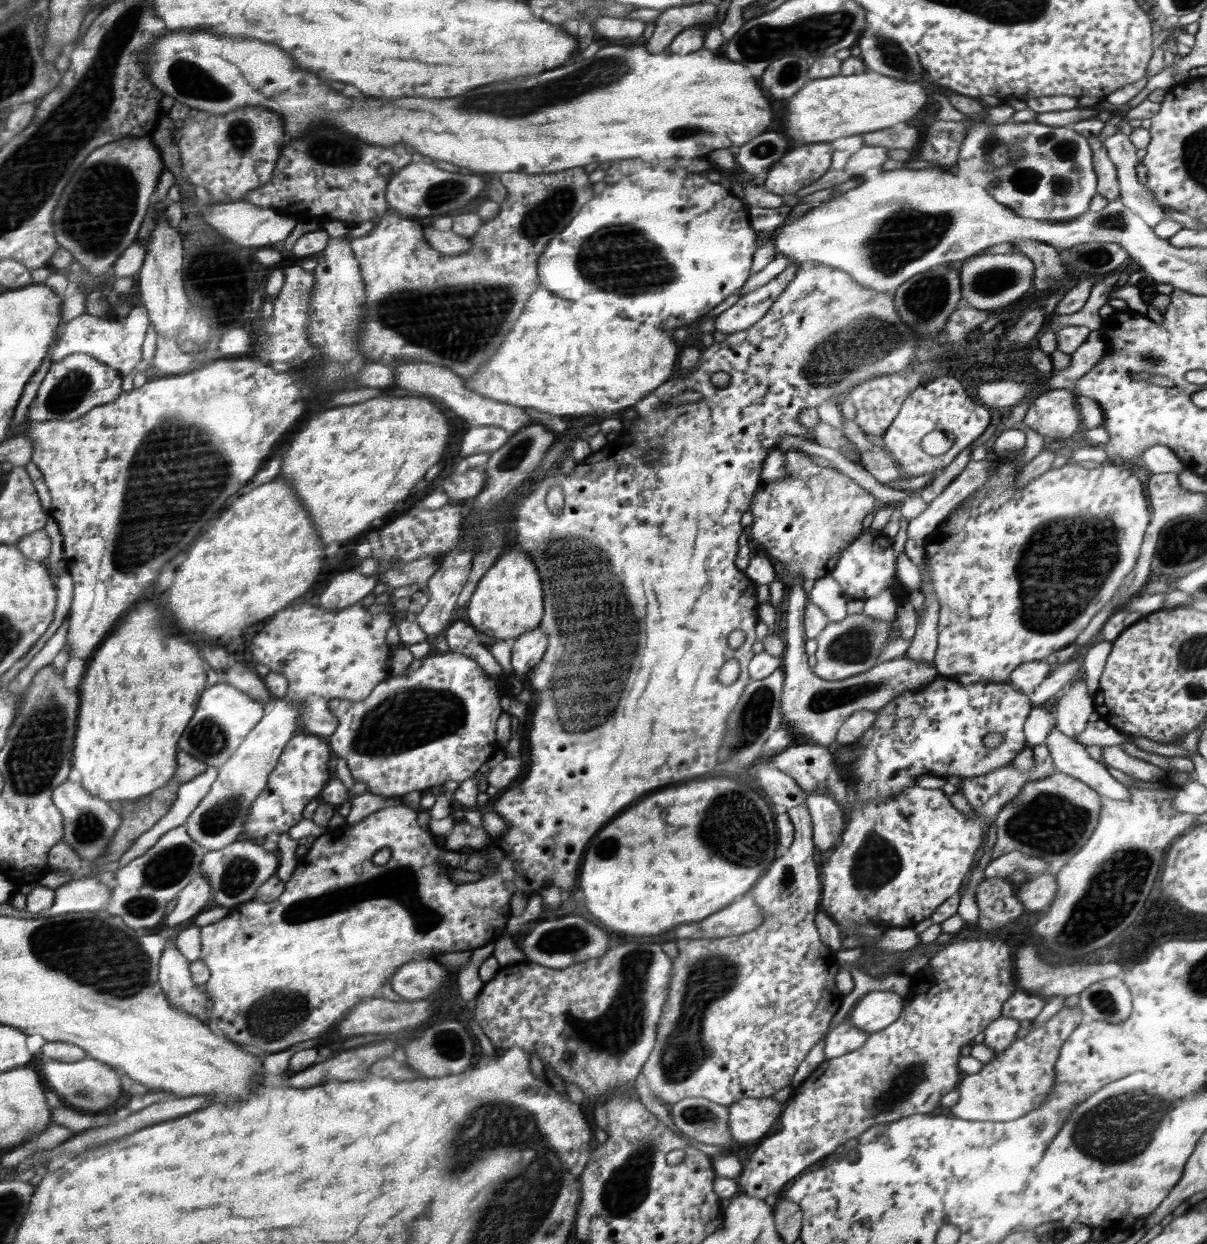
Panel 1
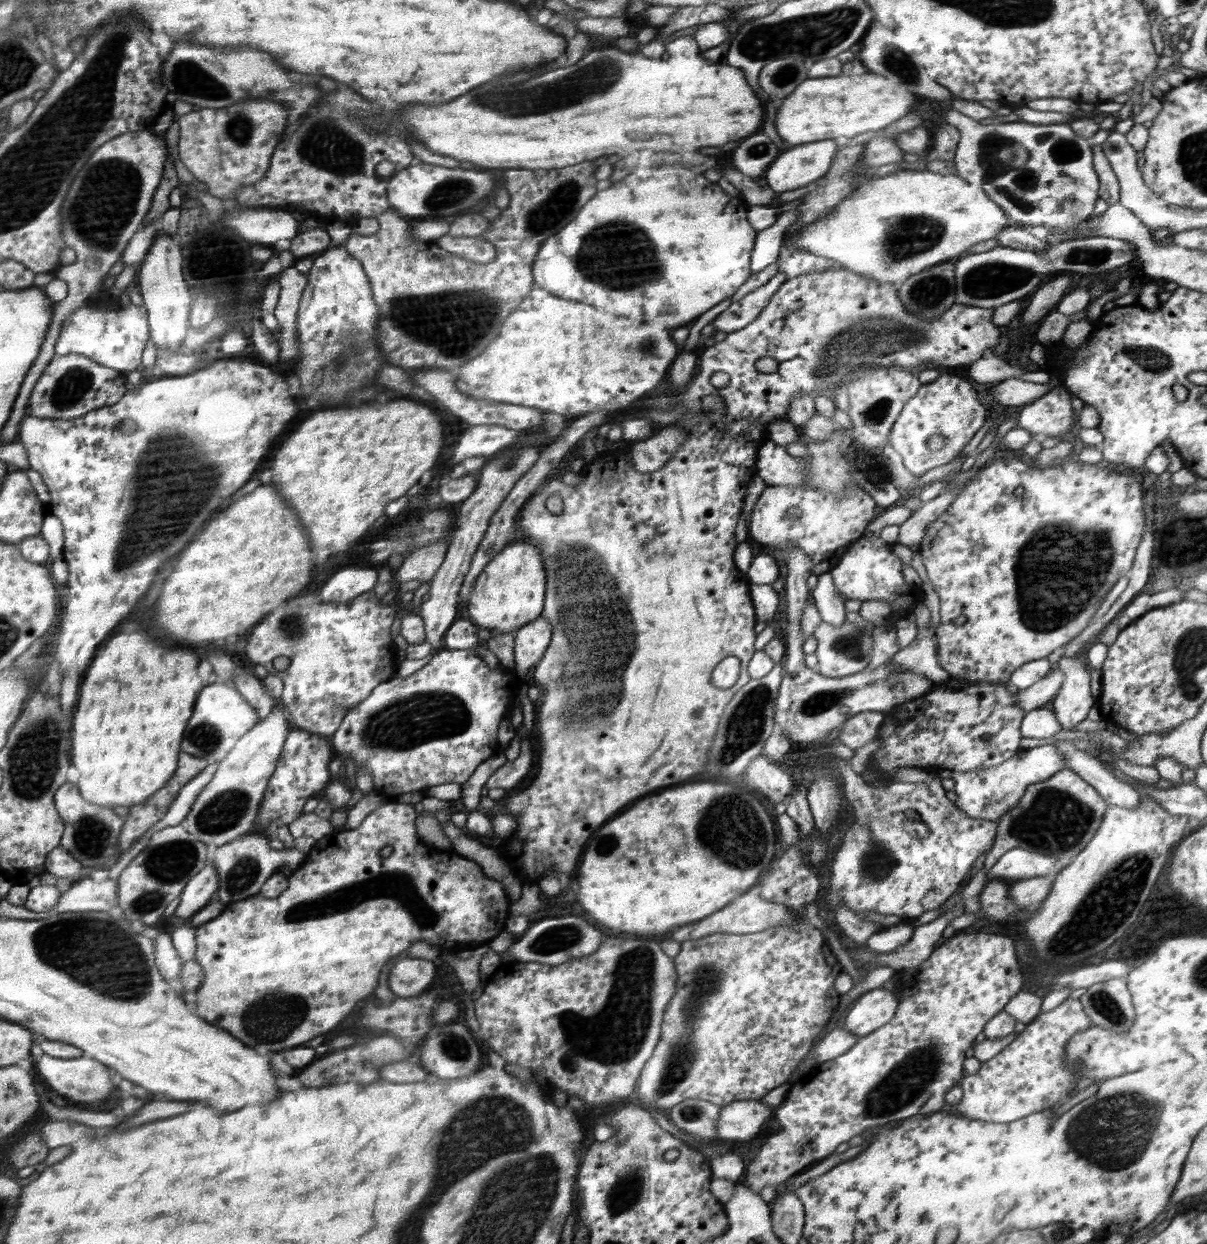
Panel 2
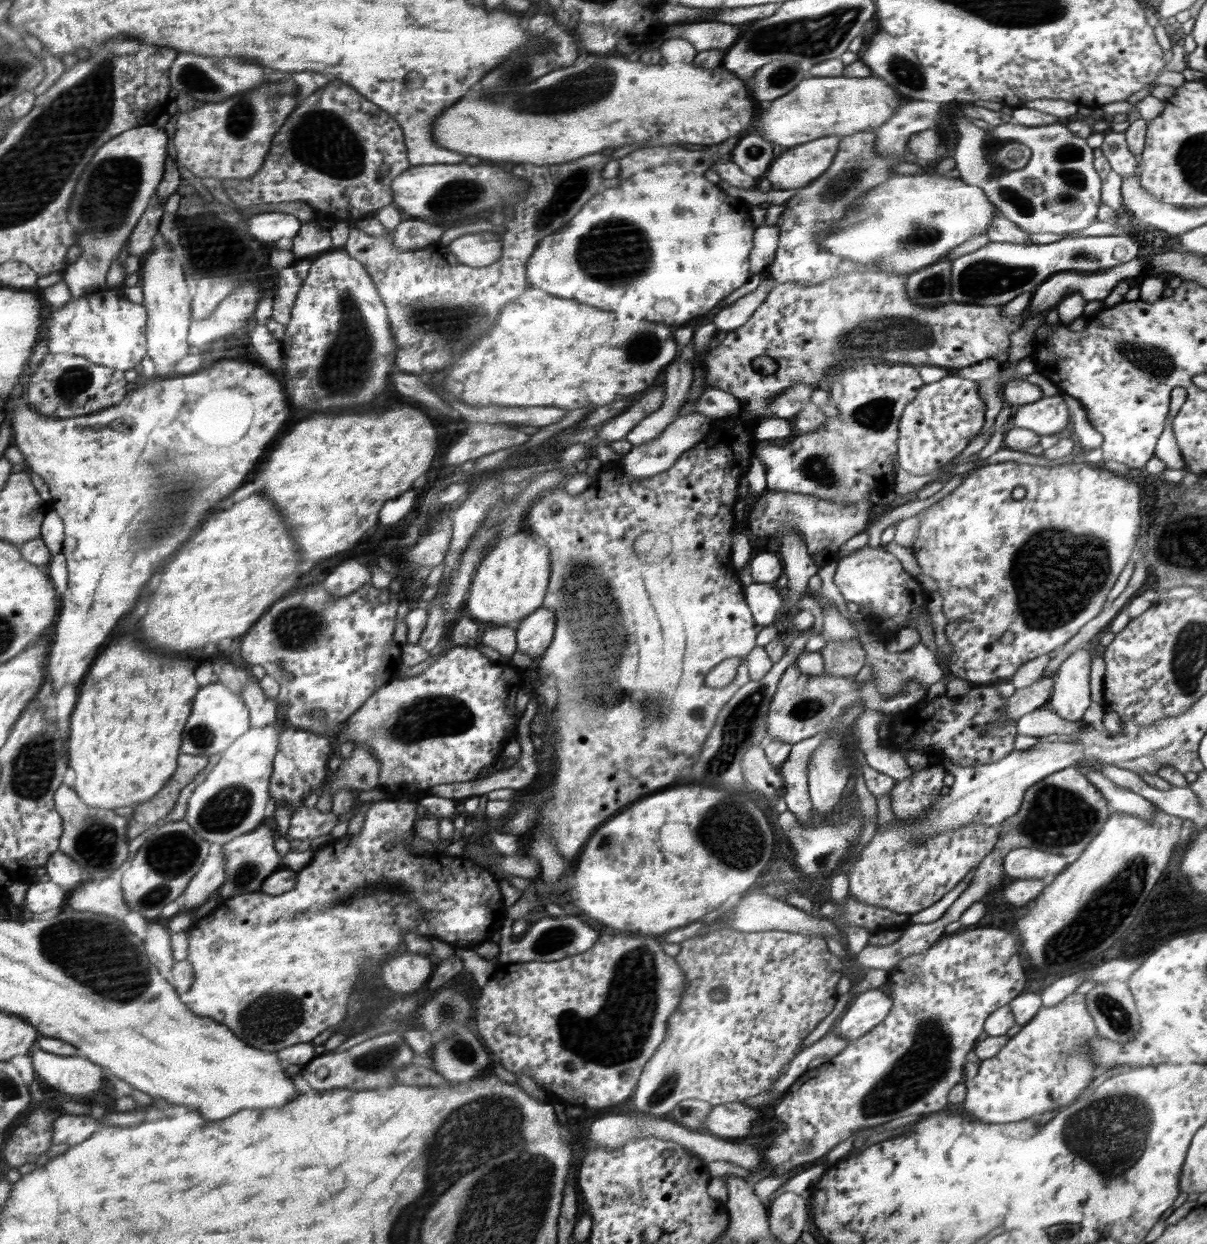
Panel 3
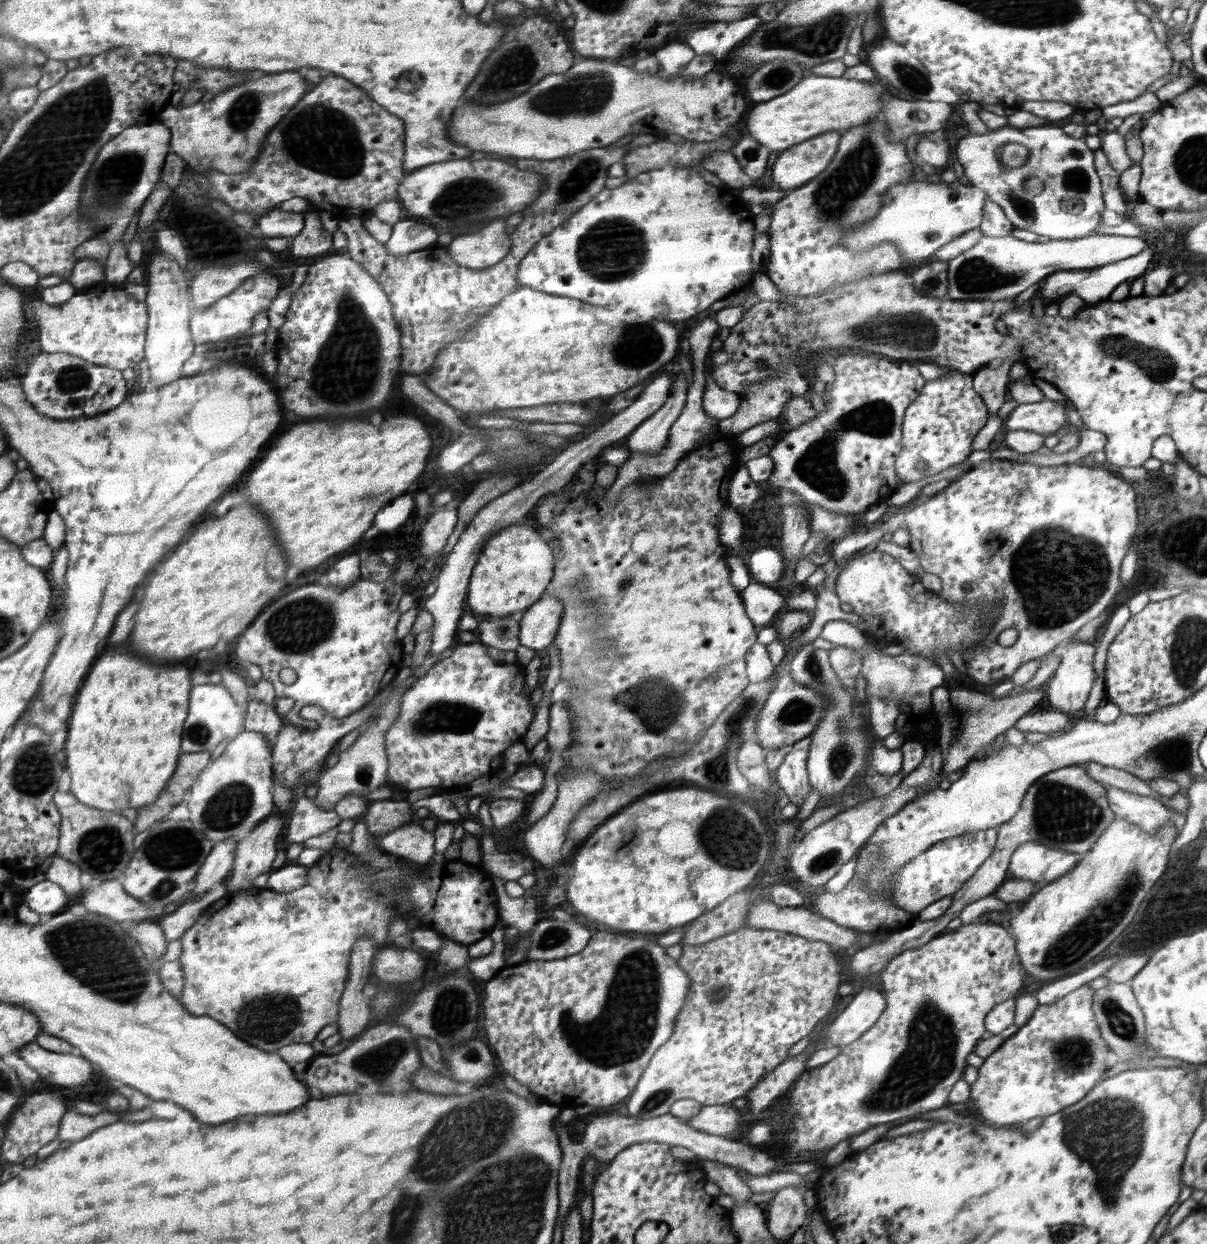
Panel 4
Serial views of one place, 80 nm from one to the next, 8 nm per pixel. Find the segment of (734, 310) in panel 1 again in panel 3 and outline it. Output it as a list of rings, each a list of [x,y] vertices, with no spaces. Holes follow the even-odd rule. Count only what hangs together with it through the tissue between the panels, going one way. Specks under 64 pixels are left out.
[[[768,276],[767,281],[753,292],[742,296],[731,305],[722,307],[713,319],[713,324],[718,330],[726,332],[746,324],[757,313],[757,309],[765,302],[768,293],[776,285],[776,279]]]

